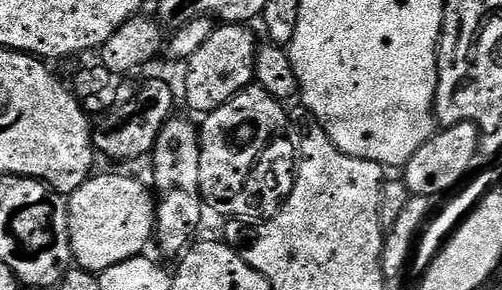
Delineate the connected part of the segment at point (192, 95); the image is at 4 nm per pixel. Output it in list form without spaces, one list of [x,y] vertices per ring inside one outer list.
[[[222,23],[220,26],[214,27],[211,38],[207,38],[207,42],[203,42],[203,46],[199,46],[199,50],[195,50],[195,54],[189,57],[185,72],[185,100],[200,114],[208,114],[214,112],[219,106],[223,106],[231,98],[235,98],[244,88],[250,87],[254,83],[253,71],[255,70],[255,58],[257,57],[257,49],[259,40],[253,37],[252,27],[245,24],[227,24]]]

